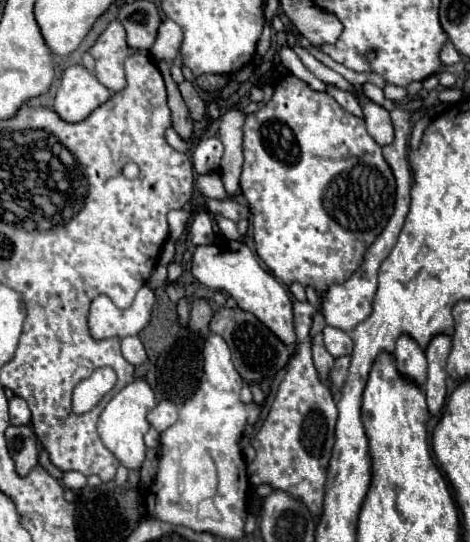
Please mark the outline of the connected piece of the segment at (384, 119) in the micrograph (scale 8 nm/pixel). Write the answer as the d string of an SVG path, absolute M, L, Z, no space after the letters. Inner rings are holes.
M358 88L358 94L360 94L360 104L362 104L362 110L364 110L364 120L366 120L366 126L368 126L368 134L380 146L392 144L394 142L394 126L392 126L388 110L384 110L382 106L378 106L370 98L366 98L360 88Z

